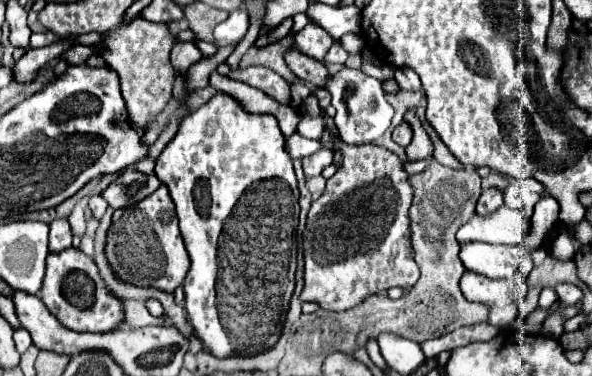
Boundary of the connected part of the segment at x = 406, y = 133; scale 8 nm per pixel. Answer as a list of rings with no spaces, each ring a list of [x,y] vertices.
[[[400,123],[400,125],[394,129],[392,139],[394,139],[398,145],[406,147],[406,145],[412,141],[412,129],[410,129],[410,125],[408,125],[408,123]]]

